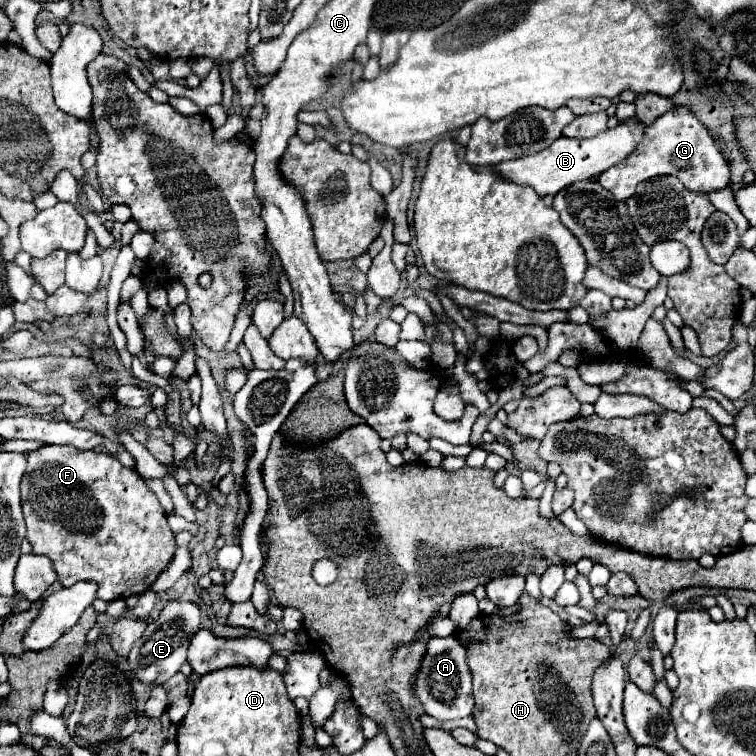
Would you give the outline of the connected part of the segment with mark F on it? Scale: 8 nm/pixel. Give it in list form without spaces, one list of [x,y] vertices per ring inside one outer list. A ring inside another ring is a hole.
[[[41,446],[29,452],[27,470],[21,480],[21,506],[27,524],[25,538],[35,554],[43,554],[53,562],[57,582],[73,586],[75,582],[91,580],[99,586],[97,596],[107,602],[149,590],[177,548],[173,532],[167,526],[167,514],[143,478],[117,458],[95,450],[83,452],[69,446]]]

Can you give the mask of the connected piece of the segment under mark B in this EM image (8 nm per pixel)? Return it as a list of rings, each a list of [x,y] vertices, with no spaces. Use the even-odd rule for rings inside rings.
[[[629,120],[629,122],[619,122],[617,128],[611,130],[607,128],[605,132],[601,132],[601,136],[595,136],[593,140],[569,140],[563,136],[543,152],[493,166],[493,172],[519,186],[531,186],[541,198],[547,194],[555,196],[565,186],[579,180],[589,180],[591,176],[597,176],[609,170],[611,166],[619,164],[621,160],[625,160],[633,152],[633,148],[637,148],[643,134],[645,134],[645,124],[639,120]]]

